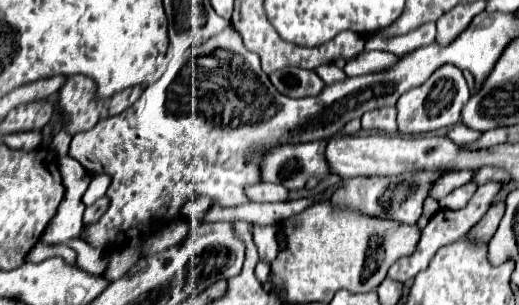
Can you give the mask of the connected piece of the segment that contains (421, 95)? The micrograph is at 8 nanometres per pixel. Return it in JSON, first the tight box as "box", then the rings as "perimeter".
{"box":[398,64,470,134],"perimeter":[[[454,64],[438,68],[422,86],[416,86],[400,96],[398,108],[398,132],[400,134],[424,134],[438,128],[454,126],[462,116],[462,106],[470,100],[468,84]]]}

